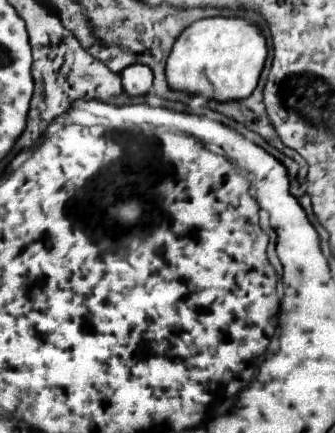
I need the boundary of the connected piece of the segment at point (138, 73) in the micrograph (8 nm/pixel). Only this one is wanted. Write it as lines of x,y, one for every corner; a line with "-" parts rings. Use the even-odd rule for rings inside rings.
133,64
121,72
121,84
123,84
127,96
131,96
131,98
145,96
147,92
151,92
153,72
149,70
149,66

